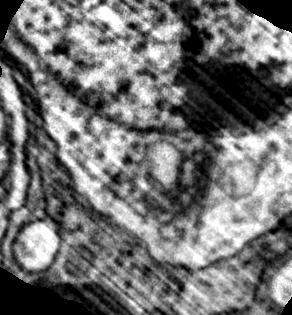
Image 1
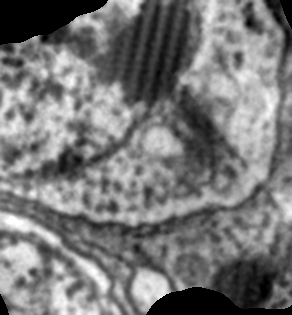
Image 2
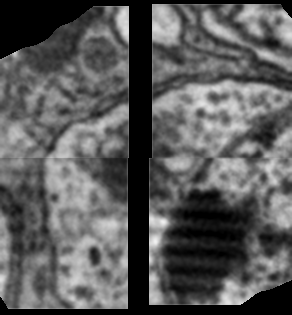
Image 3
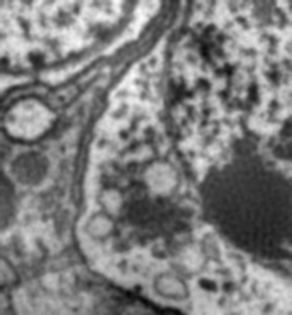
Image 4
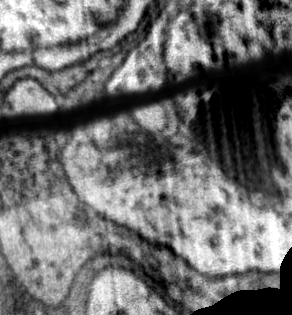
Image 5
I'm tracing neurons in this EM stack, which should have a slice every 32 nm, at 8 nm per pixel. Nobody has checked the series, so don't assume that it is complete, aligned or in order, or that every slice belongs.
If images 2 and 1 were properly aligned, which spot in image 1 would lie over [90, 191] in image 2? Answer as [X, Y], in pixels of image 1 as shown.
[81, 134]

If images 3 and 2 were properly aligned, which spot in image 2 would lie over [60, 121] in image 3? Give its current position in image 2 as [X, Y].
[244, 211]

